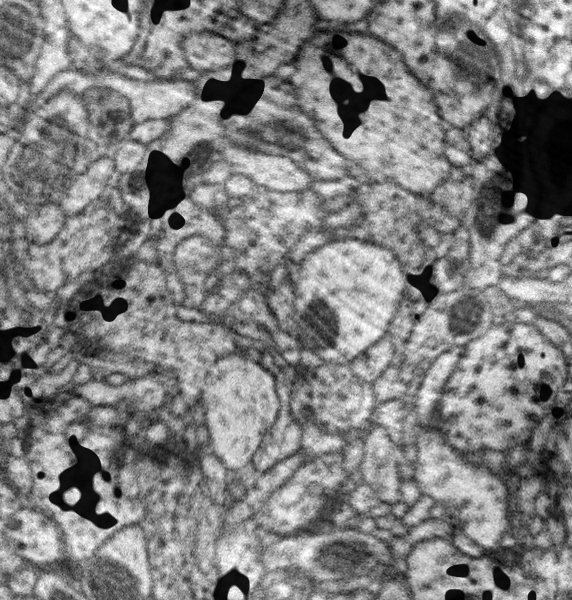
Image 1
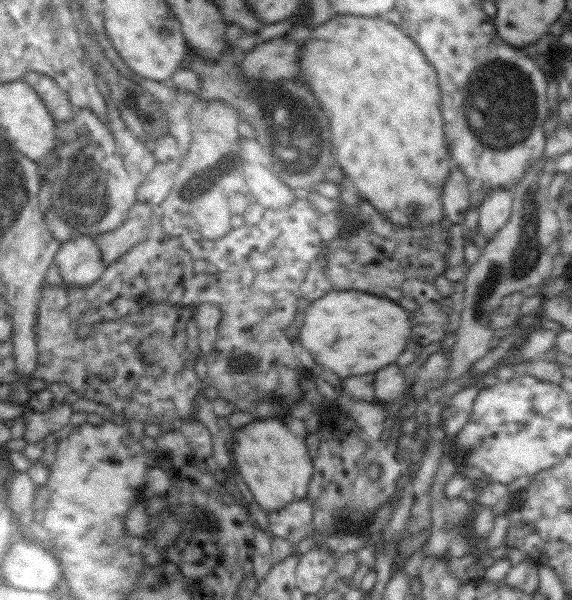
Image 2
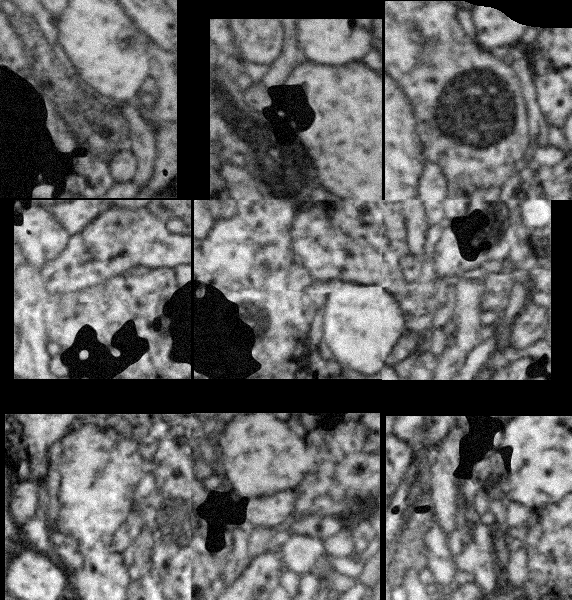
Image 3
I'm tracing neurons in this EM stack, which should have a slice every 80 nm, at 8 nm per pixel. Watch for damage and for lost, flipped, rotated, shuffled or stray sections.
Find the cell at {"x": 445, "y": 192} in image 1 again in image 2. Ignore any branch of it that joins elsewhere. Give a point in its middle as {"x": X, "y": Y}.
{"x": 393, "y": 264}

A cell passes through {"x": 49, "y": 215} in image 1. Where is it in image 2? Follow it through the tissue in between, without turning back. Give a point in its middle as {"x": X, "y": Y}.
{"x": 79, "y": 260}

